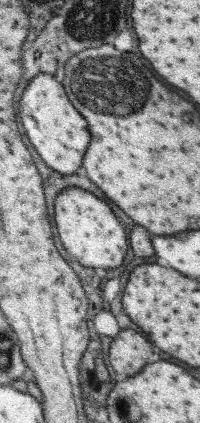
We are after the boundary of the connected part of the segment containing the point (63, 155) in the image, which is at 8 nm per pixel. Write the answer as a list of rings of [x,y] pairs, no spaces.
[[[50,72],[50,74],[38,74],[26,88],[24,98],[20,102],[22,122],[24,122],[30,142],[36,146],[38,154],[42,156],[42,162],[48,168],[56,170],[58,174],[76,172],[76,168],[80,166],[80,160],[84,156],[84,150],[88,146],[88,140],[90,140],[90,136],[88,136],[90,120],[86,120],[86,116],[80,116],[82,112],[76,112],[78,104],[74,104],[74,100],[70,100],[70,102],[68,100],[70,100],[70,92],[62,90],[62,86],[52,78],[52,72]]]

